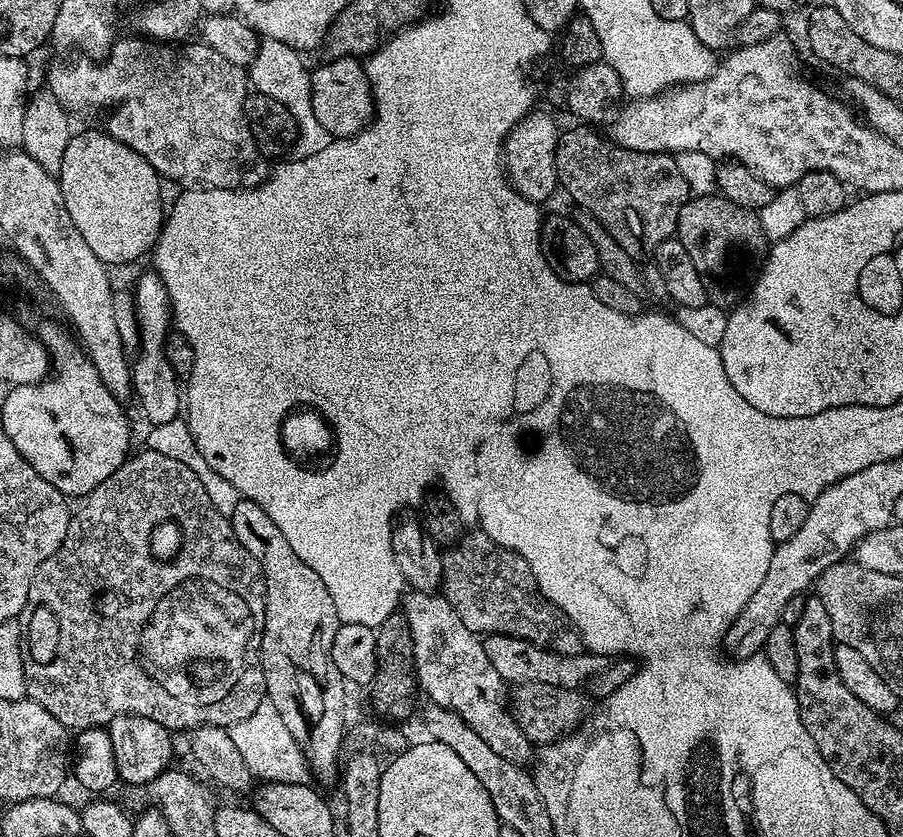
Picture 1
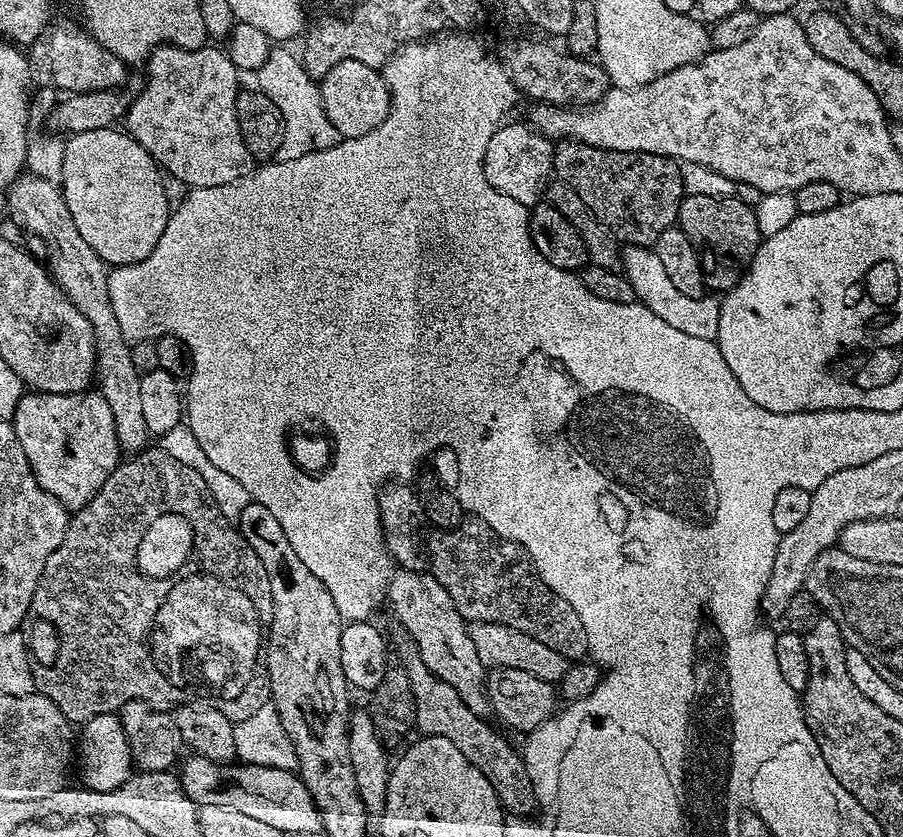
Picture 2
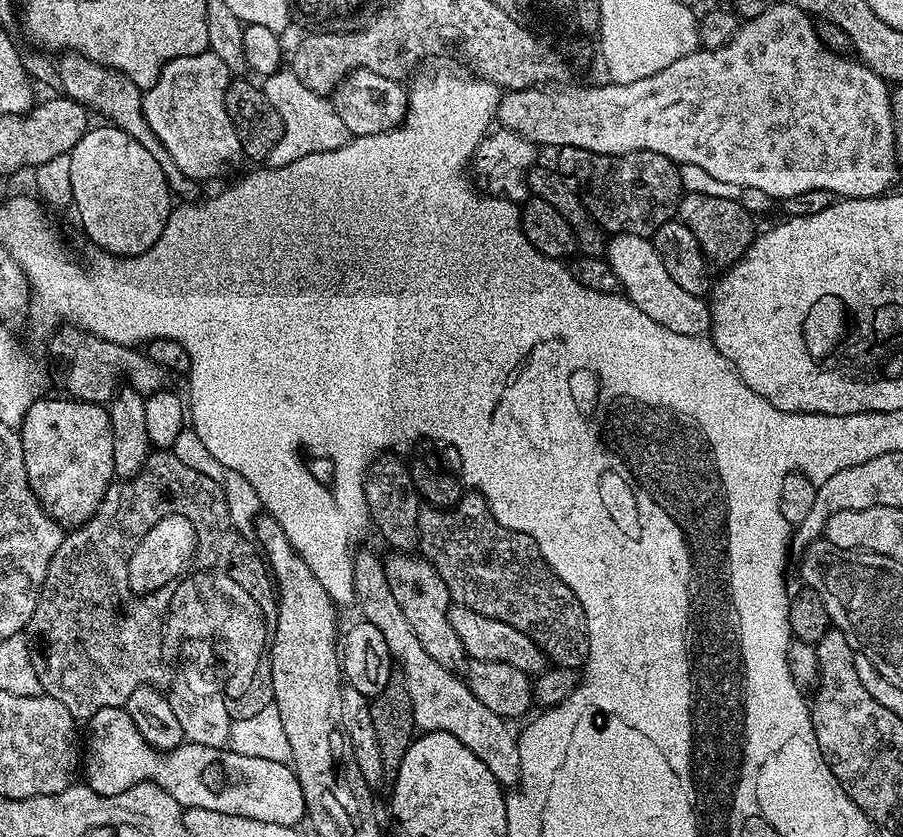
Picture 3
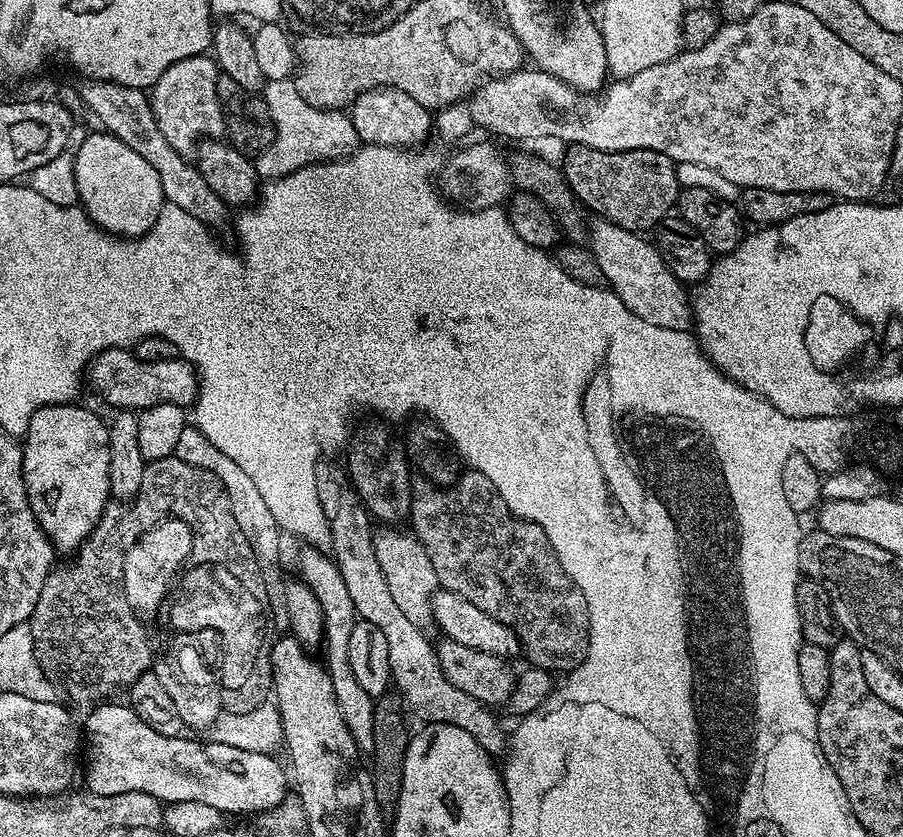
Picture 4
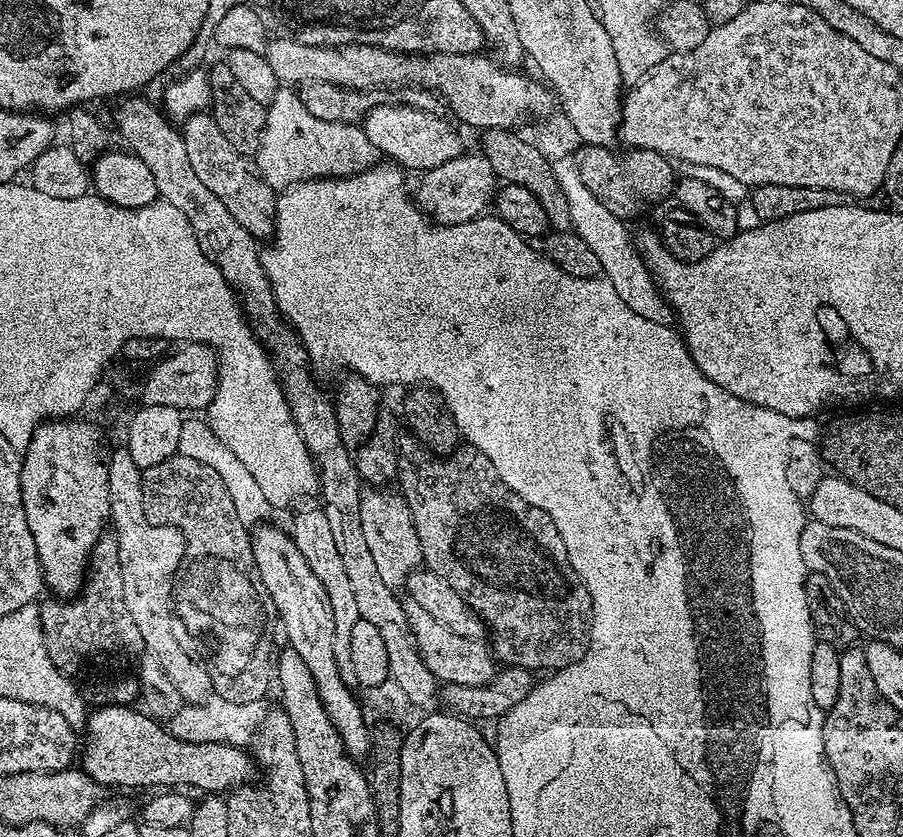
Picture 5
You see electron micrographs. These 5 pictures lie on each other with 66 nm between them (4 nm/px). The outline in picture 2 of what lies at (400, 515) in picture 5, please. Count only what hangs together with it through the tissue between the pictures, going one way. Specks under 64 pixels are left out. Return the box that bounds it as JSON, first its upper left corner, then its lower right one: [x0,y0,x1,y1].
[386,570,490,713]

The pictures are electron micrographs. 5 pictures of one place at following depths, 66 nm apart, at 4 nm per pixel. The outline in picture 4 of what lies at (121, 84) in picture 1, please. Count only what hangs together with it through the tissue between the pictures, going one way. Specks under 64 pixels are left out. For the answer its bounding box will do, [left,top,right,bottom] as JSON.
[150,54,225,157]

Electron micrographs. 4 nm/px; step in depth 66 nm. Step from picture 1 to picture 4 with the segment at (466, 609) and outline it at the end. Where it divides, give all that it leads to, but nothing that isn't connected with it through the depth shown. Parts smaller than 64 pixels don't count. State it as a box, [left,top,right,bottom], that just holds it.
[410,470,588,674]

